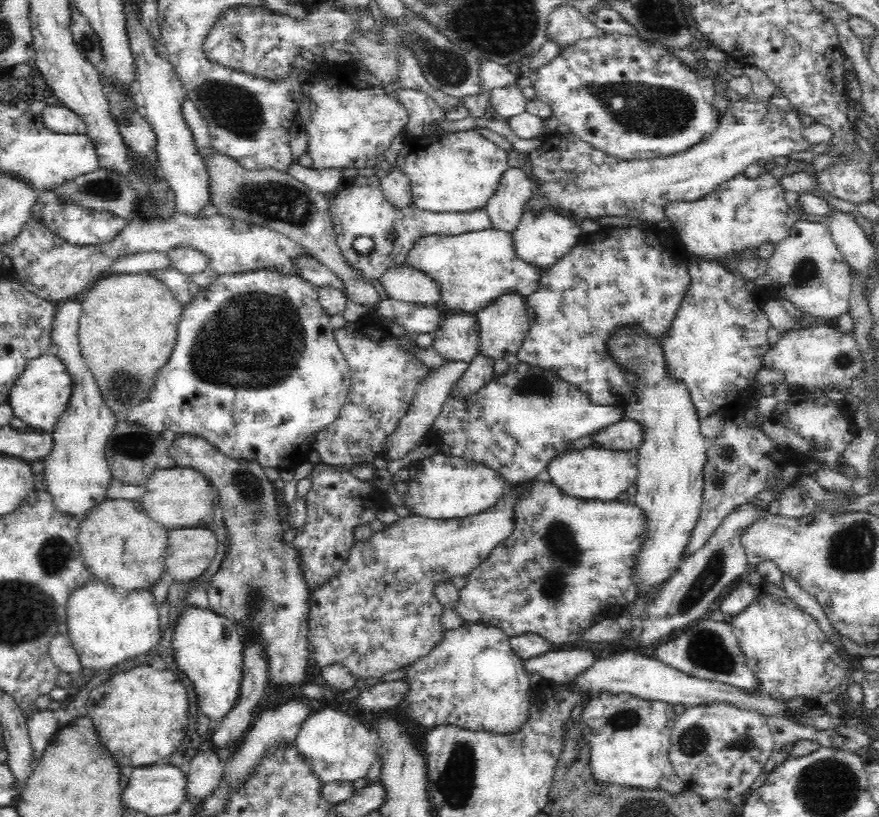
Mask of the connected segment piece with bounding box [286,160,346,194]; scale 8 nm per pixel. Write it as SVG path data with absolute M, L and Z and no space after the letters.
M294 160L287 166L286 171L298 182L303 182L310 190L321 194L329 194L346 184L340 169L318 170L312 166L306 168L301 166L298 160Z

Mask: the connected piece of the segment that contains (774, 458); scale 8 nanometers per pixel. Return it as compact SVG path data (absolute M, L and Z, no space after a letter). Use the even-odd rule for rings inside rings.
M744 414L727 418L720 434L709 443L703 470L703 503L698 523L688 542L684 558L701 547L713 530L720 526L738 506L752 502L756 494L770 491L772 480L790 466L810 464L803 453L781 446L769 438L757 426L748 425Z

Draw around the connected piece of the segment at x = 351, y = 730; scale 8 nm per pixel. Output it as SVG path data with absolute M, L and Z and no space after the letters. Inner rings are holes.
M322 708L310 713L295 738L298 751L310 762L317 776L325 783L354 782L365 778L378 758L375 733L366 729L354 716L336 708Z

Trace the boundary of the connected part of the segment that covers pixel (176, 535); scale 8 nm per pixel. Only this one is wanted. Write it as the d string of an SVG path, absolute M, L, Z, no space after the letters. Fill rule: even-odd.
M209 528L169 529L166 575L173 582L192 582L206 572L216 548L216 537Z

